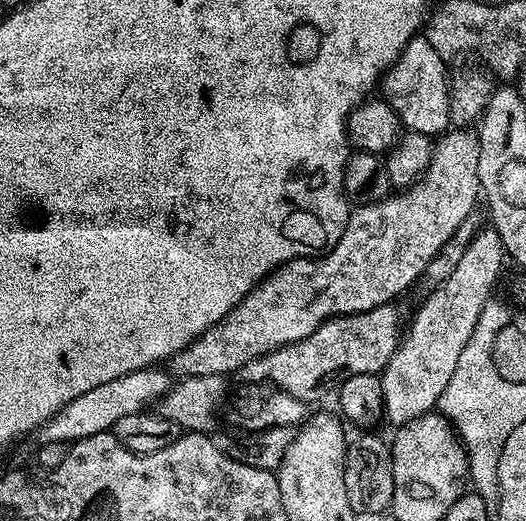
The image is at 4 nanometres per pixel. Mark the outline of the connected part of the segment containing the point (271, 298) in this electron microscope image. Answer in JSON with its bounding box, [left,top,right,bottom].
[168,126,480,378]

